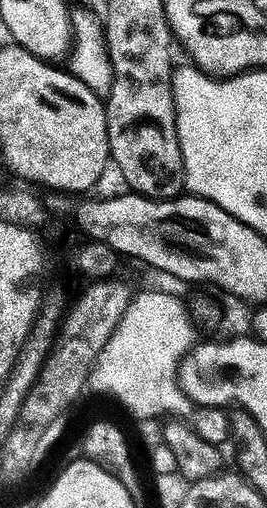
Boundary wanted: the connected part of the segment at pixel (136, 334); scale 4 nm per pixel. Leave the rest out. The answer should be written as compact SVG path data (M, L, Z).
M139 291L128 306L128 314L124 314L116 334L112 334L108 346L104 346L98 364L90 376L89 387L95 388L102 396L111 396L112 399L119 400L132 415L139 416L142 420L154 420L157 416L190 418L186 416L196 412L196 406L188 398L188 394L184 394L178 382L178 368L196 343L194 332L196 333L196 325L190 319L185 303L181 304L176 297L169 296L166 292Z

